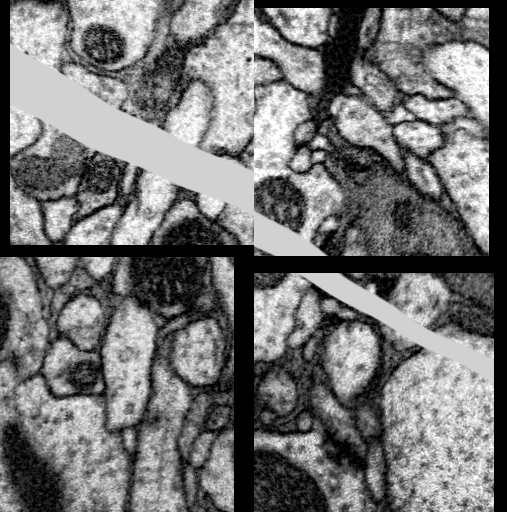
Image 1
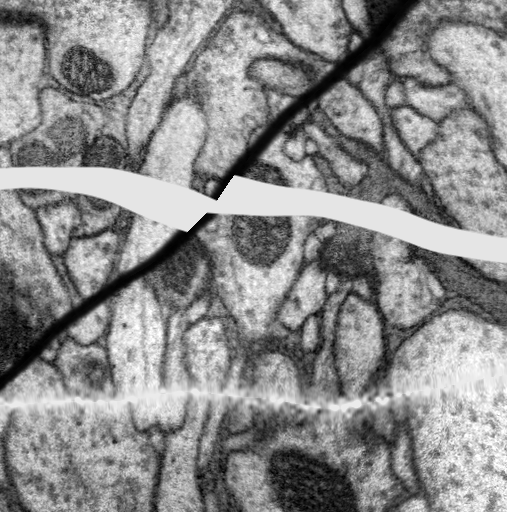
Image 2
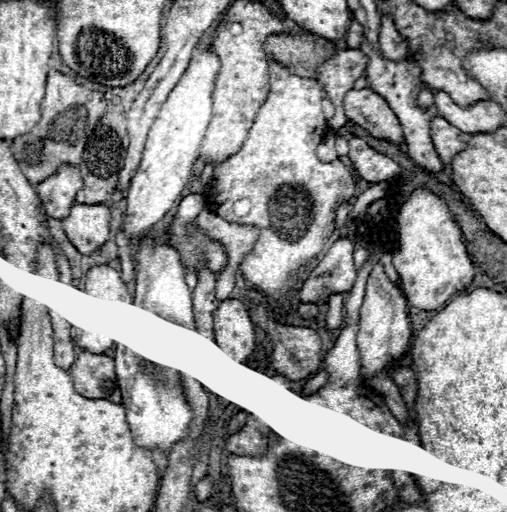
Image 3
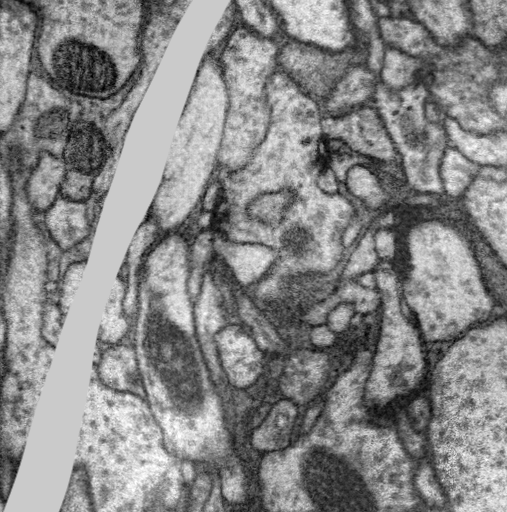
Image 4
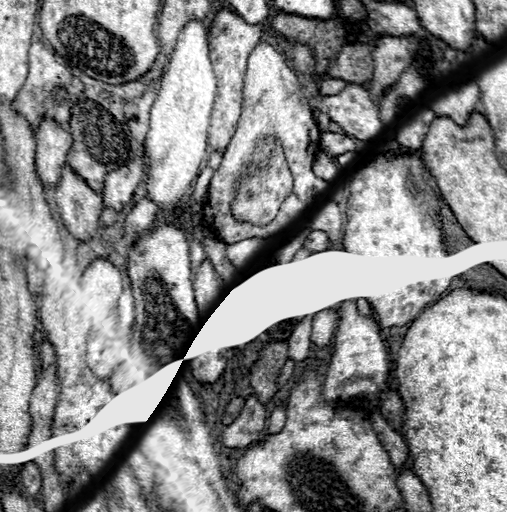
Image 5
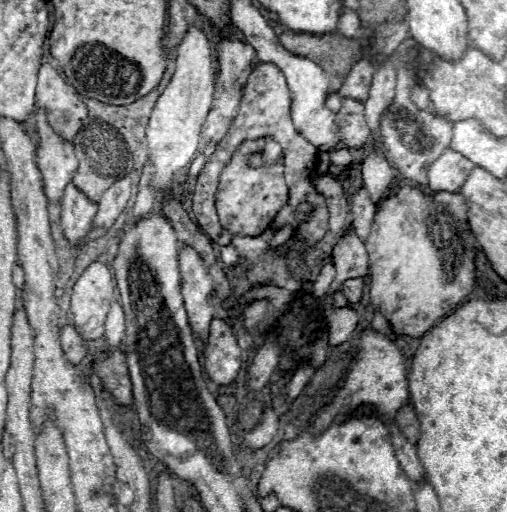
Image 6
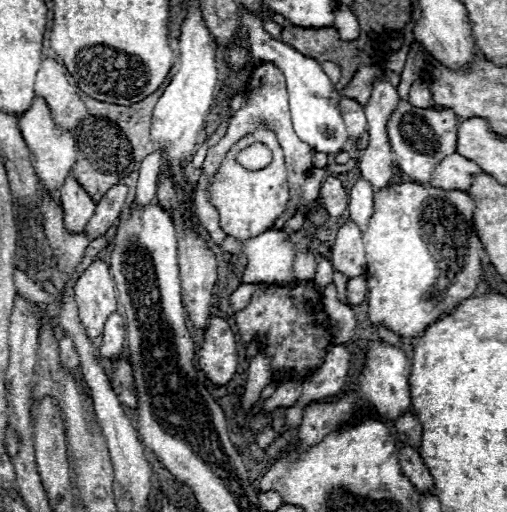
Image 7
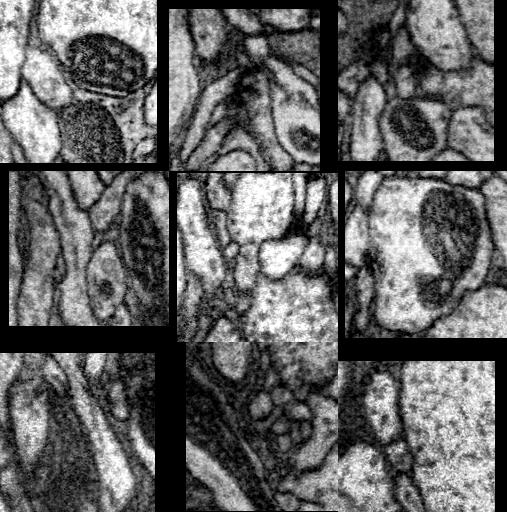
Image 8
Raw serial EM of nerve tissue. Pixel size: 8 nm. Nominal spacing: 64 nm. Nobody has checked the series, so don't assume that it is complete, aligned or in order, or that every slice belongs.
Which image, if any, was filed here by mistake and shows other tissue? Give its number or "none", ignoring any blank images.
none

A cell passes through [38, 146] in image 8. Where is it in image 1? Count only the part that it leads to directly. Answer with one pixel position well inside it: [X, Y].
[59, 213]

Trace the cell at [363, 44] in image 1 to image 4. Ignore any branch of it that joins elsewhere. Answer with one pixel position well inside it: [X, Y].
[400, 70]

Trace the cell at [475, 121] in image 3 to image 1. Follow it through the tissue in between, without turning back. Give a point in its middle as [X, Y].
[434, 111]

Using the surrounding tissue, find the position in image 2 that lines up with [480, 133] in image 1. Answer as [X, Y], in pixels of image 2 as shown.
[469, 124]

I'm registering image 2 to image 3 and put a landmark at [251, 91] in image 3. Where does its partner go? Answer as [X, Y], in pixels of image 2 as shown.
[248, 109]

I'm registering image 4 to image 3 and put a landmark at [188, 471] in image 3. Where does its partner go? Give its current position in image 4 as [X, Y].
[214, 469]

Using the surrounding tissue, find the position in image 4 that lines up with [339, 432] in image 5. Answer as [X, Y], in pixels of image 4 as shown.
[366, 443]

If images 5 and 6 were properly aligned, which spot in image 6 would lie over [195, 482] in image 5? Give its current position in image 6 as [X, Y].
[211, 475]

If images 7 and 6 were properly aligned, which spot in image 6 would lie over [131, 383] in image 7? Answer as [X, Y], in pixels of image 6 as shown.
[131, 383]

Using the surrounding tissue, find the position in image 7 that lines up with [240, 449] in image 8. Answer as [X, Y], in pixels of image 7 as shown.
[224, 450]

